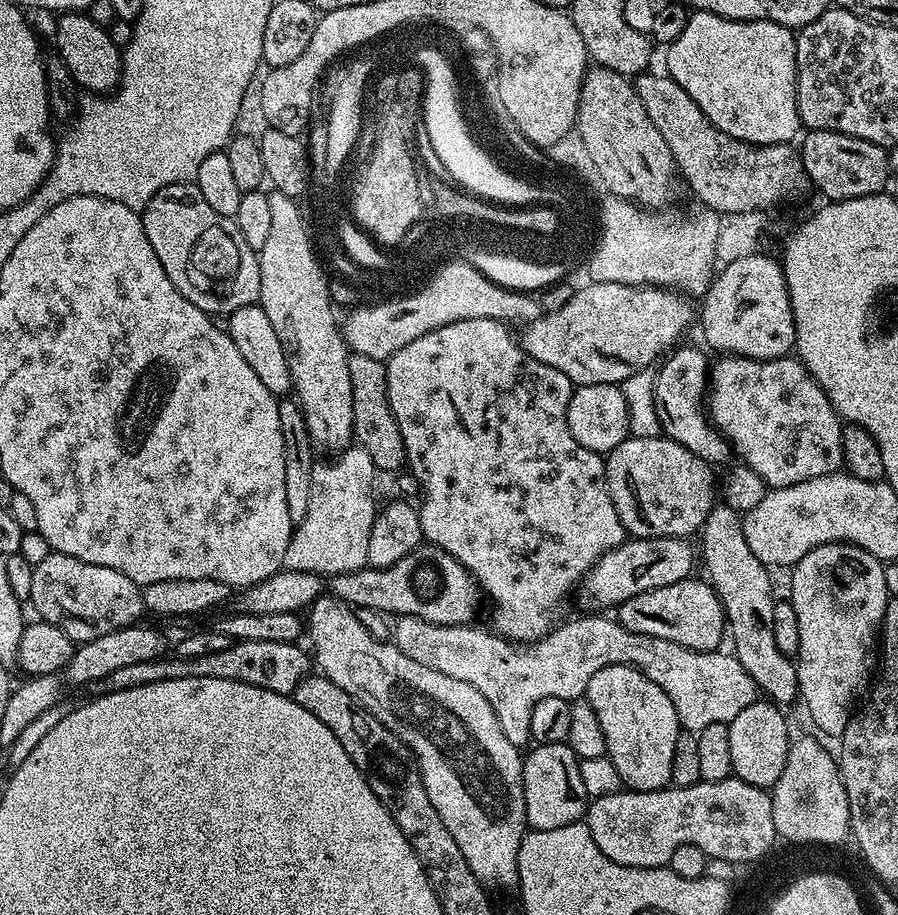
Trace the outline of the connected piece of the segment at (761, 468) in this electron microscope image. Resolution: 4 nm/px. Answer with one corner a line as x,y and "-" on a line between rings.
725,356
719,357
720,361
713,363
710,368
710,383
706,397
706,411
715,424
716,429
723,434
732,445
735,455
739,457
742,463
754,470
758,478
764,480
769,489
781,488
782,486
794,486
798,482
806,482
810,478
822,478
831,472
839,472
844,468
844,447
842,446
842,434
844,428
840,415
834,410
828,395
822,390
822,386
817,380
813,380
811,374
804,369
803,364
796,358
785,358
783,360
751,360
745,356

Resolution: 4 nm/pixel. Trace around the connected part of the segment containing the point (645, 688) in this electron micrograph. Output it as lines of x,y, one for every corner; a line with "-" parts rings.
631,664
606,666
590,678
588,704
597,715
605,735
606,755
621,775
621,782
633,792
649,792
669,787
674,766
674,742
681,726
674,702
666,698
662,686
650,682

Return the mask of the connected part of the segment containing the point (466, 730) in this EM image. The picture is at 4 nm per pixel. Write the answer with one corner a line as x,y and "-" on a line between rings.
321,594
312,603
306,614
306,628
308,635
310,634
315,667
317,664
320,667
317,669
326,678
330,678
330,682
334,682
334,686
342,686
342,690
346,690
346,694
354,697
357,704
361,704
375,720
382,722
382,726
389,728
412,751
412,756
420,767
420,777
426,786
426,795
430,797
434,810
438,810
438,818
442,818
442,826
446,826
446,830
450,830
454,842
458,842
458,850
462,850
462,858
466,858
466,866
470,866
470,870
474,870
474,878
478,878
478,882
488,890
493,890
492,888
515,889
518,884
516,878
518,846
522,846
522,838
528,828
526,798
524,797
524,762
521,749
516,748
514,742
510,742
510,738
506,738
506,734
502,734
502,726
498,726
498,718
494,714
490,702
486,702
486,698
482,698
482,694
478,694
478,690
474,690
474,686
470,686
470,682
458,682
458,678
450,678
450,674
438,674
438,670
430,670
430,666
422,666
422,662
414,662
414,658
406,658
406,654
402,654
402,650
398,650
395,643
383,644
378,640
357,616
359,615
349,605
331,594

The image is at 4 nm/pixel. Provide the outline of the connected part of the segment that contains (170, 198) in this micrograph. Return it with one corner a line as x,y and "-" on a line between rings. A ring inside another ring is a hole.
195,183
171,184
143,205
146,238
162,262
162,270
194,306
209,314
242,310
260,299
260,257
242,238
235,219
215,212

